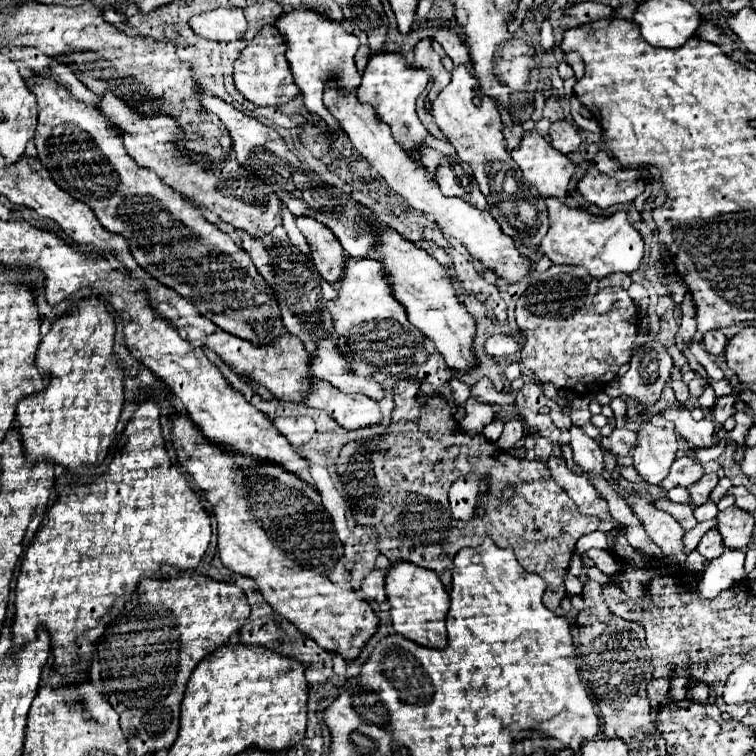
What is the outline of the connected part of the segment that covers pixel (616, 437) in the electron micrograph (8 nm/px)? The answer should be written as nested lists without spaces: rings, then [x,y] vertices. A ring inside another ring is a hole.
[[[616,429],[616,431],[612,431],[608,437],[604,437],[600,443],[602,443],[602,447],[610,449],[614,455],[626,457],[626,455],[630,453],[630,449],[638,445],[638,437],[636,437],[634,431]]]

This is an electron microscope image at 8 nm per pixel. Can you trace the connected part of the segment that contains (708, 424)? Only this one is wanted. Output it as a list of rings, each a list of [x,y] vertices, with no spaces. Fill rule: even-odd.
[[[666,407],[660,411],[668,421],[674,422],[675,430],[694,447],[712,447],[716,445],[714,433],[712,433],[712,421],[702,419],[694,421],[691,412],[684,407]]]

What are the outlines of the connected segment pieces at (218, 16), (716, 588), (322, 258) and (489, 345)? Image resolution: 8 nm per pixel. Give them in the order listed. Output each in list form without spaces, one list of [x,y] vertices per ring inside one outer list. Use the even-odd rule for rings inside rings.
[[[220,7],[208,13],[194,15],[188,25],[192,31],[210,41],[236,41],[246,31],[246,17],[240,9]]]
[[[726,549],[718,559],[710,561],[708,569],[702,575],[702,581],[692,593],[696,593],[700,599],[716,599],[722,591],[730,589],[736,583],[742,583],[744,579],[744,551]]]
[[[298,217],[296,225],[304,233],[312,249],[312,261],[320,271],[322,279],[328,283],[338,283],[344,275],[346,267],[346,253],[334,233],[310,217]]]
[[[492,335],[484,347],[488,355],[514,355],[518,351],[518,343],[510,335]]]

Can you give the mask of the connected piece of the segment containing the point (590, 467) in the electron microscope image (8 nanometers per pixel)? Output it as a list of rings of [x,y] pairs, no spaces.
[[[570,427],[570,435],[572,435],[572,449],[574,449],[574,461],[576,465],[590,475],[600,475],[604,473],[604,461],[602,461],[602,449],[600,445],[590,439],[588,435],[584,435],[584,431],[580,427]]]

